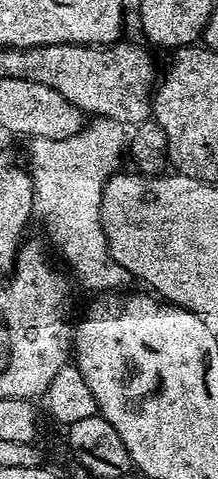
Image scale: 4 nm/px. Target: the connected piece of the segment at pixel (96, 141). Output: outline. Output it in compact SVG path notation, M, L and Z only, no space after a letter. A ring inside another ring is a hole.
M107 117L91 122L68 139L35 137L29 142L28 172L34 184L33 216L46 224L51 243L74 268L75 278L82 277L88 288L98 289L94 291L118 291L131 276L127 269L116 263L116 259L112 259L100 217L100 199L102 186L112 174L119 172L122 157L124 161L128 129Z

